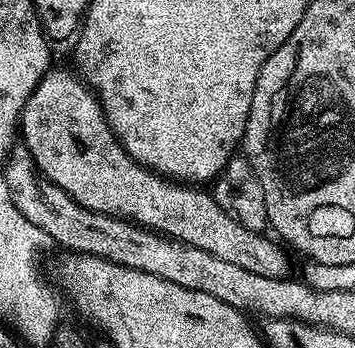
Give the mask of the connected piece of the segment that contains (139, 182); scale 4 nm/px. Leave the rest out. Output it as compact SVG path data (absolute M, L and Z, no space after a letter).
M52 68L45 72L42 80L30 92L24 110L20 113L18 130L22 135L23 149L30 152L36 169L43 177L58 184L58 188L62 188L62 192L66 192L66 196L73 198L82 208L90 208L99 214L109 214L111 218L122 218L126 222L144 227L145 230L154 230L165 238L174 238L177 242L202 248L202 252L210 252L210 256L219 256L230 264L238 264L238 268L246 268L246 272L254 272L254 276L289 277L288 258L280 251L277 241L271 237L263 238L265 235L255 230L242 228L236 218L217 204L207 189L163 177L133 160L124 151L124 145L114 136L104 115L104 108L100 105L100 99L69 70Z

